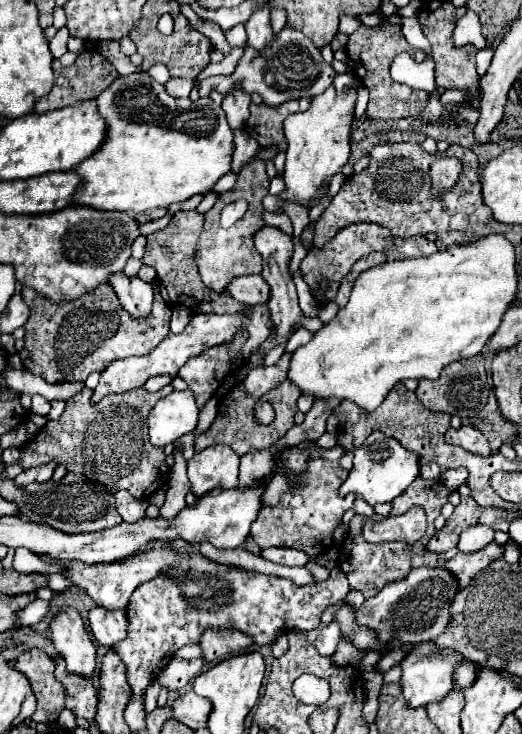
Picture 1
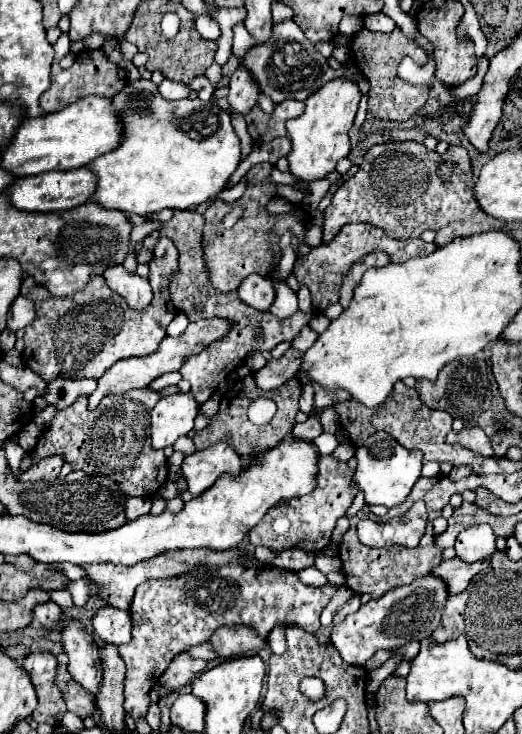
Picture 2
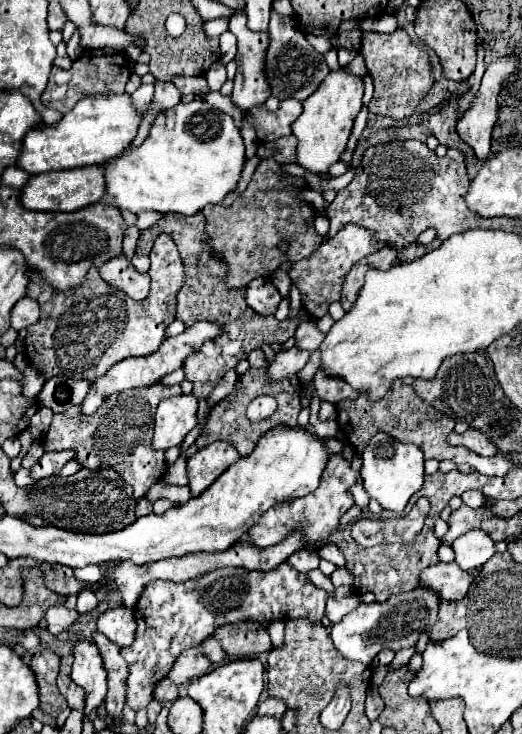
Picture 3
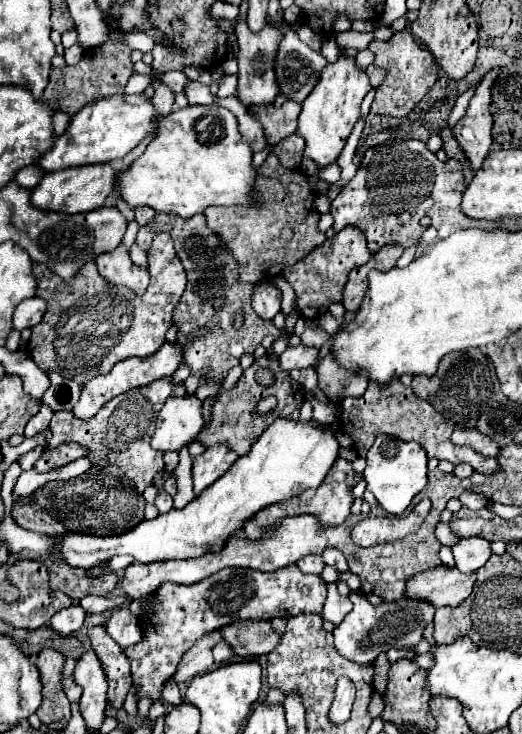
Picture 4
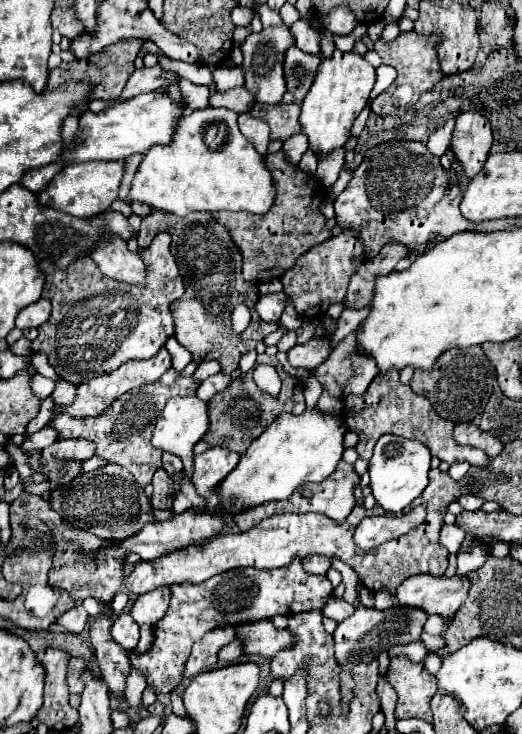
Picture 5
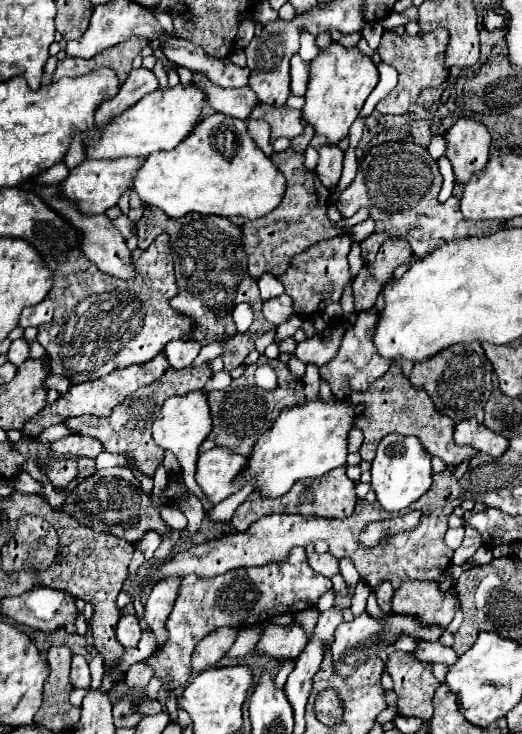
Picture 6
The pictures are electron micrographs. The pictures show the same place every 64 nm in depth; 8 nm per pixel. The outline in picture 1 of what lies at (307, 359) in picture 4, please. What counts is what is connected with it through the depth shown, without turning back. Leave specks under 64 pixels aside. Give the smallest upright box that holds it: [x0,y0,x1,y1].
[242,354,288,400]

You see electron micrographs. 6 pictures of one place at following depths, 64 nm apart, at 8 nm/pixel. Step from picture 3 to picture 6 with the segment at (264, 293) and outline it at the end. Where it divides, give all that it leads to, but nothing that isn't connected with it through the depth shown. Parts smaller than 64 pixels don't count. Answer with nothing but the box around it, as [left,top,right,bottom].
[262,294,294,324]

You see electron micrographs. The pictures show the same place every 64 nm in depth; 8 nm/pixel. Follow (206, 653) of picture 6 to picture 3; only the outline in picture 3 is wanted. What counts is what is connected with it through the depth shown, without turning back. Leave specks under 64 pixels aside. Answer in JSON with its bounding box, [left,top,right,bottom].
[168,646,210,686]

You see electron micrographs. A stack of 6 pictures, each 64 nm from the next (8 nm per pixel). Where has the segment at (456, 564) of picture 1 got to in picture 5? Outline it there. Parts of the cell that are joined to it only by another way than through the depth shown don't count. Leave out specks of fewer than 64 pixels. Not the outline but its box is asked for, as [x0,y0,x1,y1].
[396,574,470,616]

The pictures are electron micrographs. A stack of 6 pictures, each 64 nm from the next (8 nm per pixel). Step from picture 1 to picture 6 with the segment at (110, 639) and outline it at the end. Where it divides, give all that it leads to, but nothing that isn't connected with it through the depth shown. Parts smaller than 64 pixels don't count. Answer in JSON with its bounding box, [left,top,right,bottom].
[116,614,140,648]

